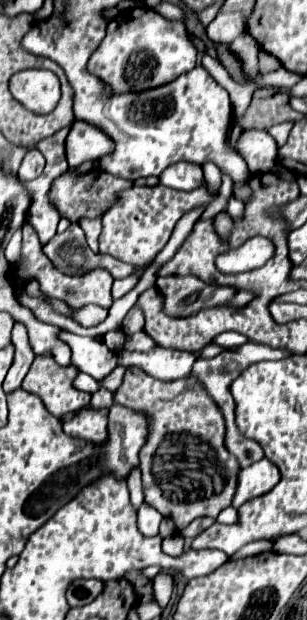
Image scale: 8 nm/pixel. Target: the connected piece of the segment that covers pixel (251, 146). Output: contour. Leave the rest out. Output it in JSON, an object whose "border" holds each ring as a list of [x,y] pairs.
{"border":[[[242,130],[236,150],[244,156],[248,168],[254,174],[268,172],[276,166],[276,142],[264,130]]]}

